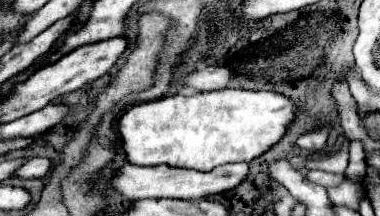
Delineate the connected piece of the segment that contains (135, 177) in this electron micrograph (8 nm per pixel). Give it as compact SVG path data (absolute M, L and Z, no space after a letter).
M245 162L225 164L225 166L219 166L219 168L213 168L211 172L171 168L167 164L161 164L161 166L125 164L109 180L109 186L127 200L141 200L141 198L183 198L183 200L205 198L205 200L210 200L208 199L209 194L223 194L227 190L233 190L247 176L247 172L249 172L249 166Z

